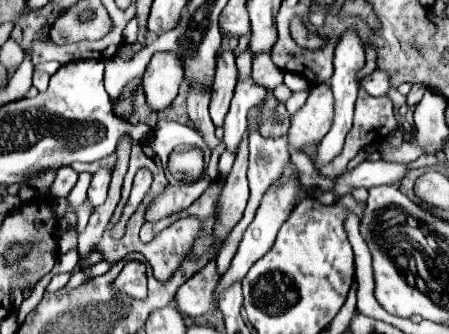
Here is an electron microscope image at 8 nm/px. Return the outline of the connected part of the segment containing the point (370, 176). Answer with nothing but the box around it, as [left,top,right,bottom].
[333,161,409,197]

